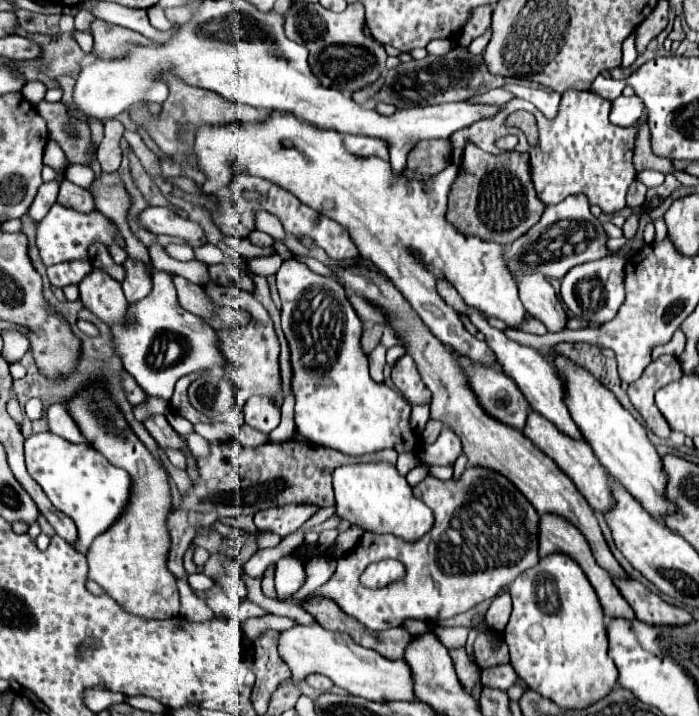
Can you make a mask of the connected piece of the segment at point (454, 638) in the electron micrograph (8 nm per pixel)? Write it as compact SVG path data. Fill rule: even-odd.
M434 626L432 632L436 634L436 638L438 638L448 650L454 650L454 648L462 648L462 646L466 644L466 638L468 638L470 628L460 628L460 626L454 626L454 628Z

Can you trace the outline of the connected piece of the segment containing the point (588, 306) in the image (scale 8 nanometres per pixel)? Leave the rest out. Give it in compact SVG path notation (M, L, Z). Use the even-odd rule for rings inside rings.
M616 256L572 268L562 280L564 304L576 318L582 318L586 322L594 324L610 322L618 314L622 298L624 298L624 260Z

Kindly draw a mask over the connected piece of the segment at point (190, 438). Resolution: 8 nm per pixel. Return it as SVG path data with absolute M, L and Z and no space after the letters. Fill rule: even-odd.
M196 432L184 434L182 438L184 438L188 450L190 450L194 456L208 456L208 452L210 452L210 450L208 450L208 440L200 438Z

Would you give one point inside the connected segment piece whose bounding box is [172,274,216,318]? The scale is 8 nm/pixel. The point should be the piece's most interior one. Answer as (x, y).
(191, 296)

